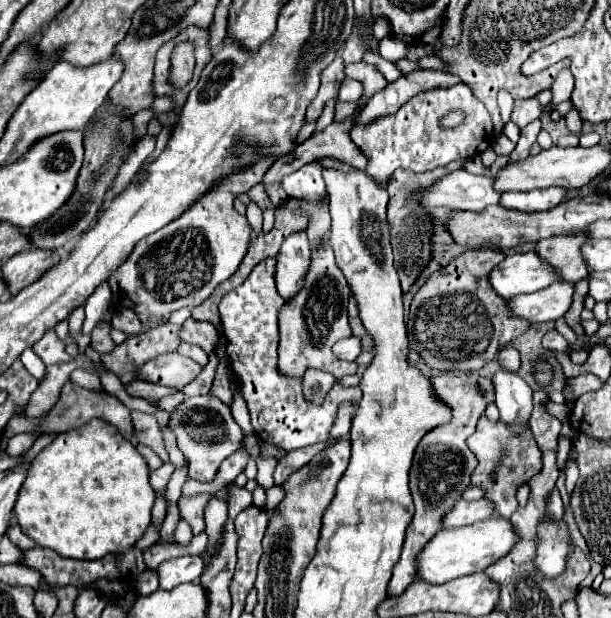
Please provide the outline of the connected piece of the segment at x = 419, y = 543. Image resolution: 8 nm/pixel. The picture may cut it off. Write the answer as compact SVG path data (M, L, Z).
M446 372L440 376L432 376L430 386L434 396L452 410L452 420L432 428L422 438L422 442L414 452L414 462L410 468L410 492L414 498L416 512L410 526L406 528L402 554L392 572L388 596L400 594L410 582L418 580L414 578L414 558L418 550L422 550L422 546L442 528L442 514L446 514L446 510L450 510L450 506L454 506L454 502L460 500L462 492L468 488L470 474L474 470L474 464L478 462L470 452L470 448L466 446L466 438L474 434L476 422L484 414L488 402L494 402L494 390L490 386L490 378L482 378L476 372L470 374Z

